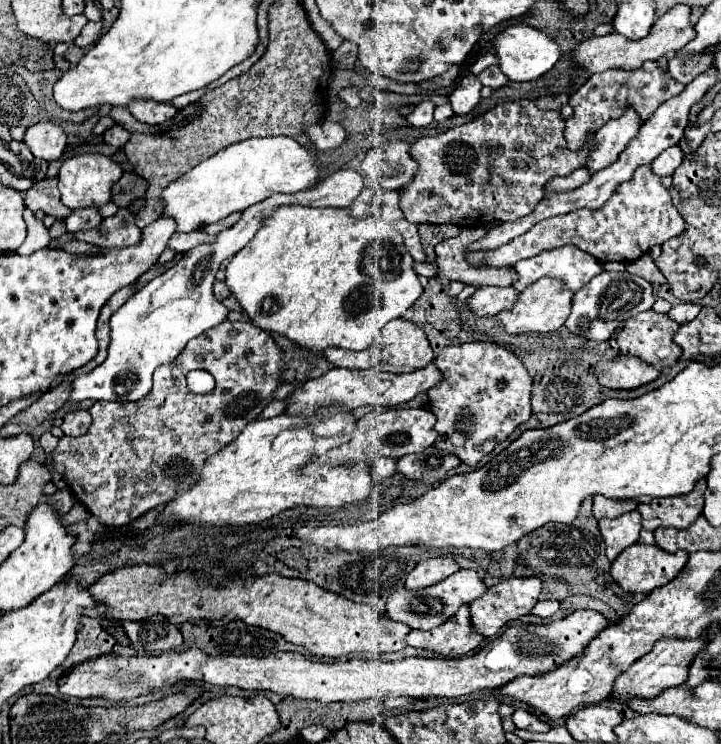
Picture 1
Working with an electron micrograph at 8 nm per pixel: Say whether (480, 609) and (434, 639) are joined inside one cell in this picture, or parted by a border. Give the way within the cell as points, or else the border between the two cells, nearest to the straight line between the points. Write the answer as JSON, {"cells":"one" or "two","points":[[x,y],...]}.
{"cells":"two","points":[[469,604],[469,612],[471,615],[472,627],[475,630],[477,630],[477,632],[480,632],[486,638],[486,640]]}

